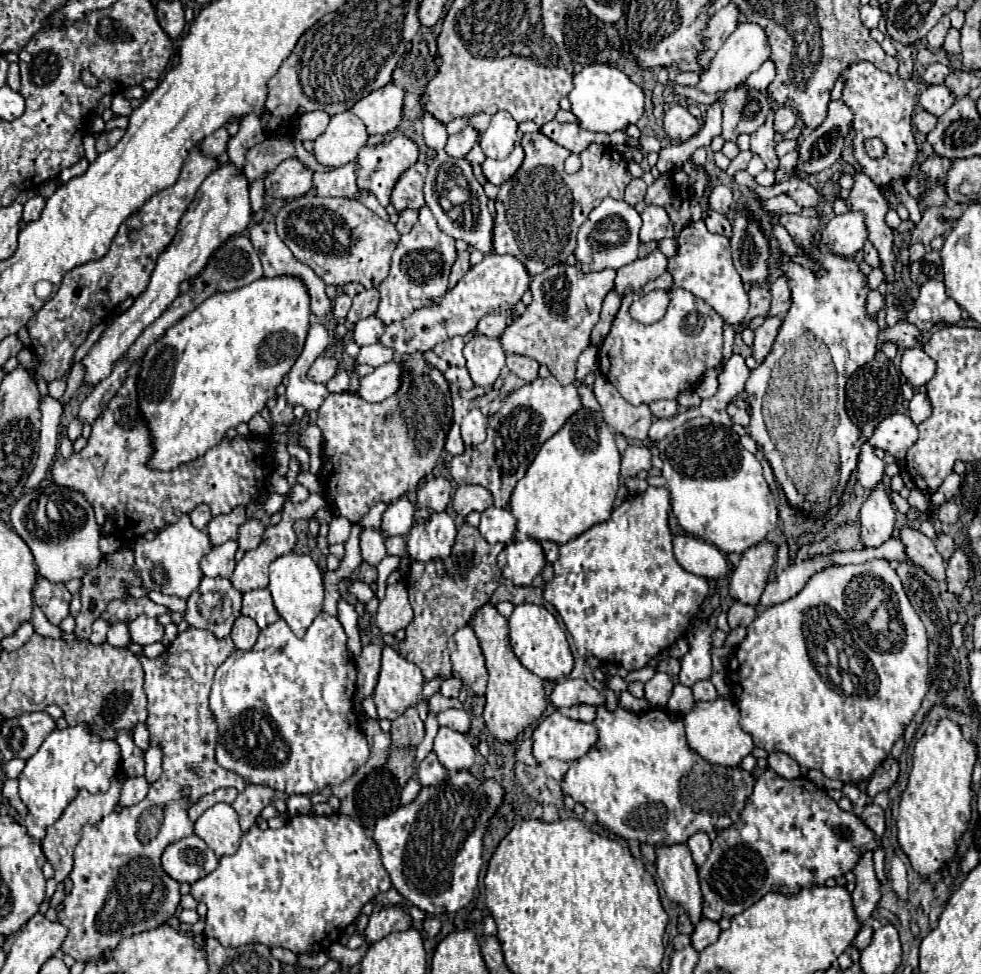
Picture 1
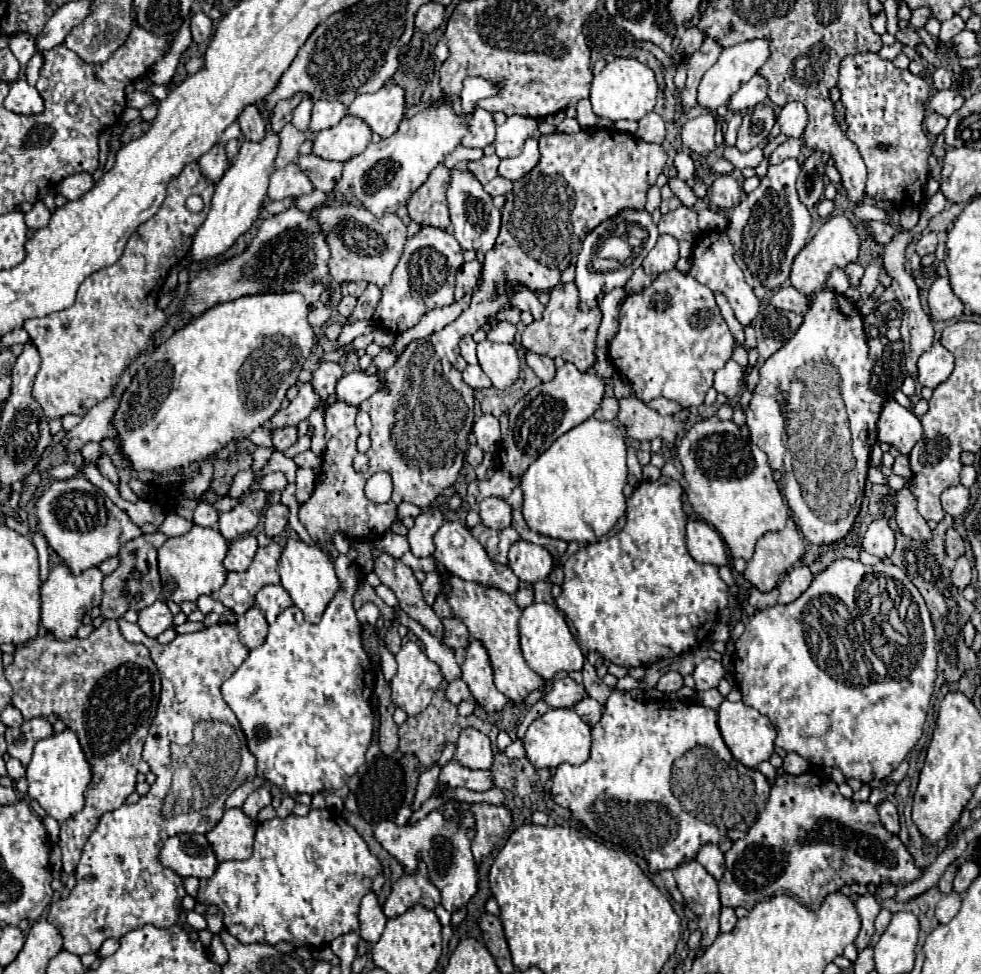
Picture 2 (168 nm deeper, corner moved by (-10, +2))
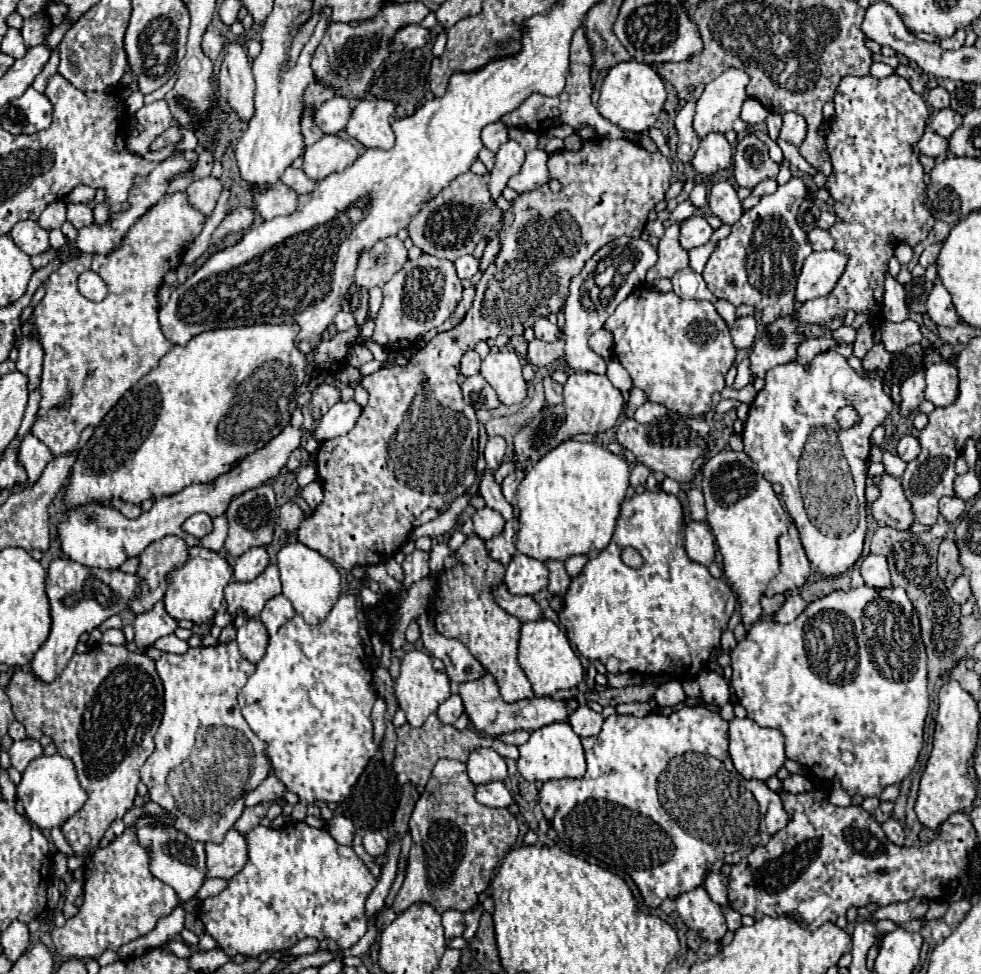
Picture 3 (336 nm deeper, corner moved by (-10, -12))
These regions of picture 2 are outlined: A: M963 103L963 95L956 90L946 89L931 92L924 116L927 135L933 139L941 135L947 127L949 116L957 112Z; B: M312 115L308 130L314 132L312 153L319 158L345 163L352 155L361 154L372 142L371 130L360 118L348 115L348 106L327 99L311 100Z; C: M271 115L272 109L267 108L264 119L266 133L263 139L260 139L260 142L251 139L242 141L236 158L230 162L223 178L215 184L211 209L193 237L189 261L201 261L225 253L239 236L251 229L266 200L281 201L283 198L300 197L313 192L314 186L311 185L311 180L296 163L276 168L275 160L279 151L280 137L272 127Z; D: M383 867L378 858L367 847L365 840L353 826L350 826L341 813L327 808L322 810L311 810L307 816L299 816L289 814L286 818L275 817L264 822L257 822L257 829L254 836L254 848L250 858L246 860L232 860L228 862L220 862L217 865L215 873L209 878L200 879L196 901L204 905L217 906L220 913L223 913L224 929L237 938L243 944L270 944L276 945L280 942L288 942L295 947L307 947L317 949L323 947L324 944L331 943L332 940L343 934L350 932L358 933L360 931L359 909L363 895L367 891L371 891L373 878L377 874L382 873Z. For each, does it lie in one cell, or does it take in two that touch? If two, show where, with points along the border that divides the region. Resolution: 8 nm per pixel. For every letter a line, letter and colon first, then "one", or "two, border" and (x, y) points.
A: two, border (927, 108), (929, 107), (948, 118)
B: two, border (347, 115), (334, 125), (321, 129), (314, 135)
C: two, border (276, 169), (269, 177), (265, 195), (267, 199)
D: one

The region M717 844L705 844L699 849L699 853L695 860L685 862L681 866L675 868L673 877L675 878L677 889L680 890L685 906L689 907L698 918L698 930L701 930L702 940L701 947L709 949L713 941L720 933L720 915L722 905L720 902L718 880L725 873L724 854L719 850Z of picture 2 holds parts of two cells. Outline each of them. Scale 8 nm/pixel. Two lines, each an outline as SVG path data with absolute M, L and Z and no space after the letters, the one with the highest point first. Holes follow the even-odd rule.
M705 844L699 849L696 860L700 866L703 866L712 878L716 878L717 881L723 877L725 873L725 860L724 854L719 850L720 847L717 844Z
M691 860L675 868L677 889L680 890L685 906L689 907L698 918L698 930L701 930L701 947L709 949L720 933L720 902L718 881L699 865L697 860Z

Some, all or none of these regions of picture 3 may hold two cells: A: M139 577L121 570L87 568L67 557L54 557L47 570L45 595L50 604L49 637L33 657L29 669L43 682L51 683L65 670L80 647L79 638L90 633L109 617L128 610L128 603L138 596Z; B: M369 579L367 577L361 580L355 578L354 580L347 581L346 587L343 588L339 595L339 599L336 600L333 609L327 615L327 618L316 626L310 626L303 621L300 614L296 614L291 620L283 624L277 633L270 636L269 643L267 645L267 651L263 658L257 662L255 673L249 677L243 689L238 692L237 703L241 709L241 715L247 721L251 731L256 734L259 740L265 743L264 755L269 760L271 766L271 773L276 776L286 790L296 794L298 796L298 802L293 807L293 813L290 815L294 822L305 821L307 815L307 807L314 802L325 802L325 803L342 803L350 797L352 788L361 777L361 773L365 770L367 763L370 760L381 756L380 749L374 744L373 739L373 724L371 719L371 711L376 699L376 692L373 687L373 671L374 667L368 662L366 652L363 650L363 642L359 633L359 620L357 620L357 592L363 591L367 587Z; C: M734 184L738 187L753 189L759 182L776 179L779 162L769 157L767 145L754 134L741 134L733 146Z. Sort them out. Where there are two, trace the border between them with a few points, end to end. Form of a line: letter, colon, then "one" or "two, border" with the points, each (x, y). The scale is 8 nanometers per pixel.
A: one
B: one
C: one

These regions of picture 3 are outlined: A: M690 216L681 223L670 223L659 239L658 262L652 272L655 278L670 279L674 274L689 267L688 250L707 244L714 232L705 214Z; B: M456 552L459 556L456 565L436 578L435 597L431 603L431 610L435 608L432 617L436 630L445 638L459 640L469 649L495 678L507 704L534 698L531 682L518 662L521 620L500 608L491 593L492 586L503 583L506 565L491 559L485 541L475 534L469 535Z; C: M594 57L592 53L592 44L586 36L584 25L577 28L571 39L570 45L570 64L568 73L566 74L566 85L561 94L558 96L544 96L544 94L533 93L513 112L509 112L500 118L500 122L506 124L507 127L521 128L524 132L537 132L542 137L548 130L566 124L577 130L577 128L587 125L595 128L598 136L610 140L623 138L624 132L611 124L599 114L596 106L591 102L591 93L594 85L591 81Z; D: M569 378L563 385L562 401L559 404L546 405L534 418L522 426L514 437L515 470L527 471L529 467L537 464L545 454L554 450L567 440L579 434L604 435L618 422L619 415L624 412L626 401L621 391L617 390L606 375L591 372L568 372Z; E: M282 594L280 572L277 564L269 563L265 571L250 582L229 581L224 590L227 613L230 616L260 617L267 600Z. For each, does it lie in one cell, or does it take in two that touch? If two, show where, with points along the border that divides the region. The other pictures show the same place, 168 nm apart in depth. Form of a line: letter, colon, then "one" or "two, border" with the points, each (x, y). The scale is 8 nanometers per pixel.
A: two, border (680, 223), (677, 241), (687, 250)
B: one
C: one
D: one
E: one

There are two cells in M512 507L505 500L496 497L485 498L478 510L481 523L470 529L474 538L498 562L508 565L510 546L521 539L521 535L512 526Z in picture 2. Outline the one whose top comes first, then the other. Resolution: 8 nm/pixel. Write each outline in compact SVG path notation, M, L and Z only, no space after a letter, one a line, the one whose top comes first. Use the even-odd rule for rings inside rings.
M496 497L485 498L478 510L481 523L491 530L504 530L512 525L512 507L505 500Z
M480 523L470 529L470 532L483 546L491 560L503 565L508 565L510 546L521 539L521 535L512 525L504 528L504 530L491 530L491 528L487 528L487 526Z

